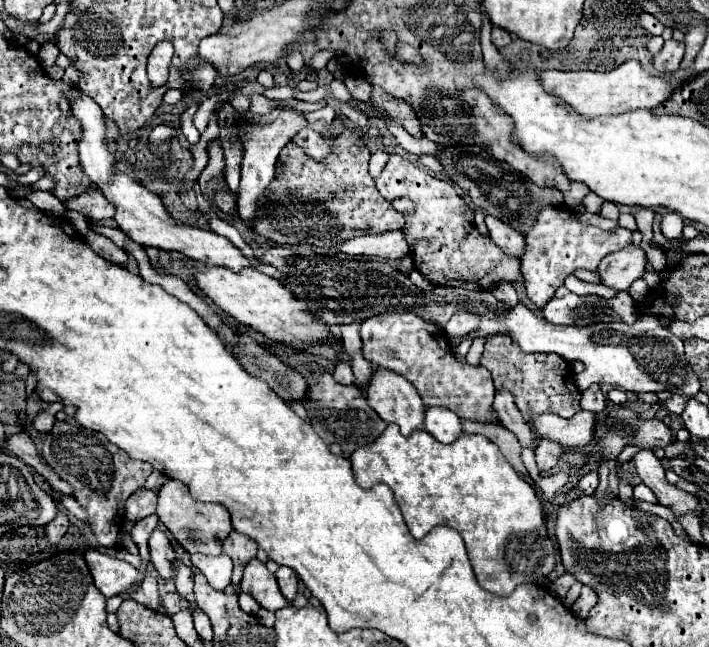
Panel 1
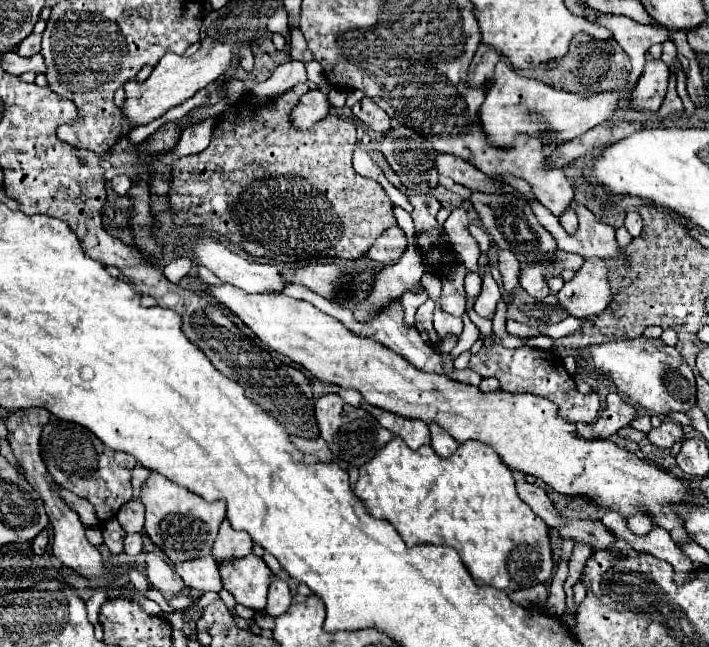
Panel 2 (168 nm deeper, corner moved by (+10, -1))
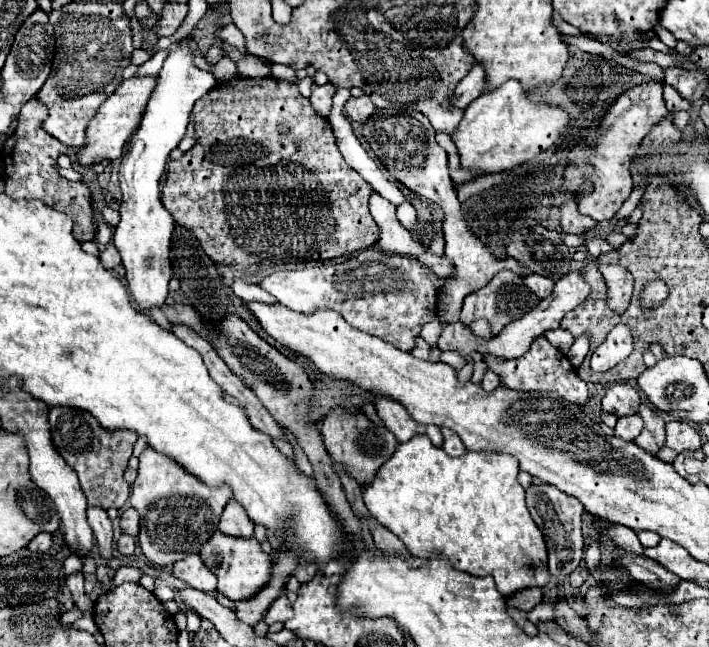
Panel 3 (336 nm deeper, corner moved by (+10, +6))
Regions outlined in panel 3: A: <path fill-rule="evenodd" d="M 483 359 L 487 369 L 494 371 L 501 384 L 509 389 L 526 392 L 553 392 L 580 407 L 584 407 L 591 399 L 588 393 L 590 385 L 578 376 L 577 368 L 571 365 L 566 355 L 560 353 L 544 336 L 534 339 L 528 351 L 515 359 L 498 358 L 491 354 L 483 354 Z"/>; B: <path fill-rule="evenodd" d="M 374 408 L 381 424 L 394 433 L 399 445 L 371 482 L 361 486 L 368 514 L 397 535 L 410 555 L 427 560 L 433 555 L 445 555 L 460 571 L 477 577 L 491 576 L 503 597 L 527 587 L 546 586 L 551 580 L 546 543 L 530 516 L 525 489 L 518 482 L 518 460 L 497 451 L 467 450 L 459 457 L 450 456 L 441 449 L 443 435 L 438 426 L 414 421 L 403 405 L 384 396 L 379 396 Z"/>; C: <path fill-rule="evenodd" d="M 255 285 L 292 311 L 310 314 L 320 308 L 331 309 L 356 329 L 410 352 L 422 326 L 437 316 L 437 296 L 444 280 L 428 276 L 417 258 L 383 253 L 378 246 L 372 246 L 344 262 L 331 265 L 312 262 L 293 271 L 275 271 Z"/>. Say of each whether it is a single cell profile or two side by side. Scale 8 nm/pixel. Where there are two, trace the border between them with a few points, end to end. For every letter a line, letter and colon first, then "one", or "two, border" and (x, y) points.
A: one
B: two, border (399, 443), (416, 434), (424, 434), (435, 446), (440, 447)
C: one

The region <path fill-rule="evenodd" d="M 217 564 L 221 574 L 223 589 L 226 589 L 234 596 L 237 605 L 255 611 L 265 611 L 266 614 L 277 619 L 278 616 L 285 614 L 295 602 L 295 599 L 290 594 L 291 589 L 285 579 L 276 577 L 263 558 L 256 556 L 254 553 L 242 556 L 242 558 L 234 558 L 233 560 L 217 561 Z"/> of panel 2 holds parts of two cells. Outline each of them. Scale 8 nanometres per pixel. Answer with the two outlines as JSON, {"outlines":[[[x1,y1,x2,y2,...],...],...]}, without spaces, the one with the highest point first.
{"outlines":[[[250,553,242,558,217,561,217,564,223,589,234,596,237,605,264,611,269,588,276,575,263,558]],[[275,577,275,580,269,588,267,603,264,607,265,613,269,614,274,619,285,614,295,602,290,591,291,589,284,578]]]}

